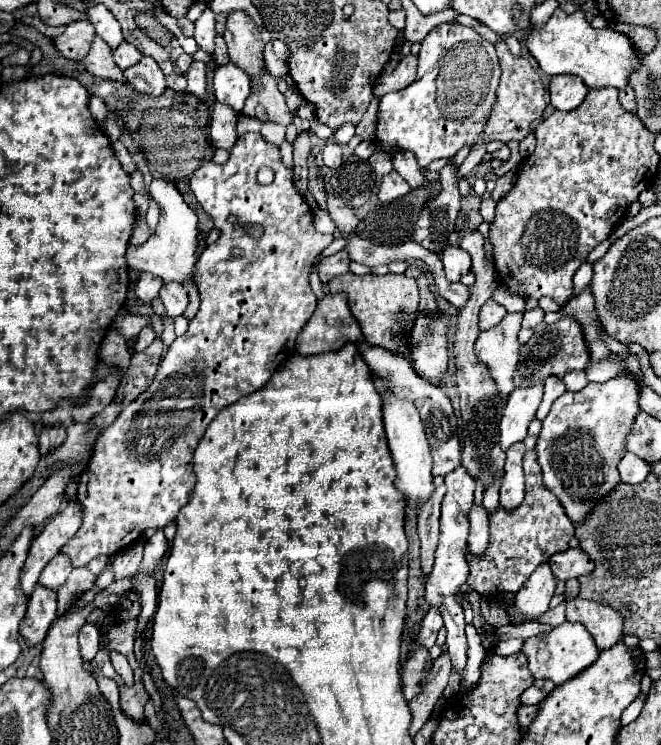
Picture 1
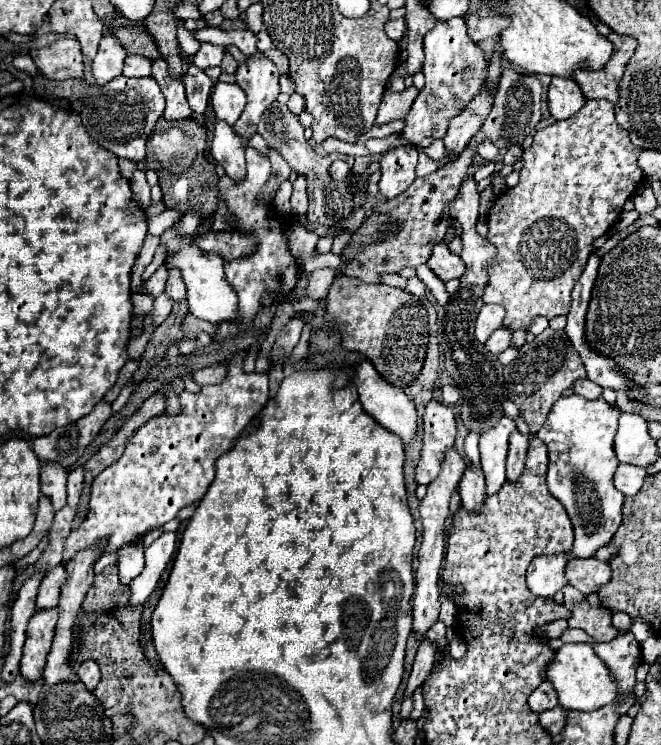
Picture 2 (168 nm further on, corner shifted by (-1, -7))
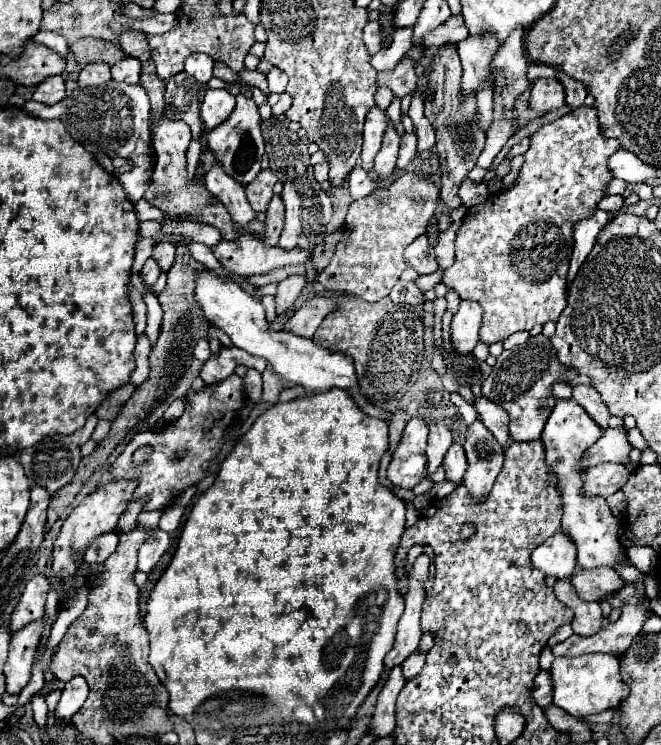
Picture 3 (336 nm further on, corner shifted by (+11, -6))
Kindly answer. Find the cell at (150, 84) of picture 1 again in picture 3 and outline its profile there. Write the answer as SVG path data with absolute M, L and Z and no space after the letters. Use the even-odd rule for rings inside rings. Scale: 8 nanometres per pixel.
M108 81L104 87L92 87L92 89L74 89L70 91L62 101L56 105L42 105L38 101L28 101L24 107L30 115L36 115L40 119L60 119L66 127L66 131L76 139L80 145L84 145L90 153L104 151L110 155L110 149L114 149L114 155L126 157L132 161L132 171L124 177L118 177L122 183L128 199L132 203L140 201L150 185L152 167L154 167L154 147L150 139L148 119L150 119L150 101L146 91L140 85L126 85Z

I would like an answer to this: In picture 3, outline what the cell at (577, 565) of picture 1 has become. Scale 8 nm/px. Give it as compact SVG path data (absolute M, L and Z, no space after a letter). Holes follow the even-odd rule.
M612 567L578 569L572 583L584 601L602 601L608 595L616 595L626 585Z

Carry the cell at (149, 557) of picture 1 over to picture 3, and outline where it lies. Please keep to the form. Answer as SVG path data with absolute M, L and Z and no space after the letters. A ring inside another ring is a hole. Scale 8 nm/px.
M154 529L150 539L140 547L138 553L138 571L150 573L154 569L154 565L160 561L160 557L166 553L170 545L170 537L166 531L162 529Z

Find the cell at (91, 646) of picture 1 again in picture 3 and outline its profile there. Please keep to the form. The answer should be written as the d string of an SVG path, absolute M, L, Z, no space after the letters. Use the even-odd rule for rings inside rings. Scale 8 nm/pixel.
M84 677L70 679L54 709L54 719L58 723L68 723L76 715L76 711L80 711L86 697L88 697L88 685L84 683Z

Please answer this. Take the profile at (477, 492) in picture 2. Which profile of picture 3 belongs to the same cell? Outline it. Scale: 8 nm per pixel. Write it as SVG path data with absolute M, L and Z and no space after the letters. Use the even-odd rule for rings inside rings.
M452 443L450 451L444 455L444 463L442 467L446 469L446 479L454 481L454 483L462 483L462 475L468 467L468 461L466 461L466 453L462 449L460 443Z

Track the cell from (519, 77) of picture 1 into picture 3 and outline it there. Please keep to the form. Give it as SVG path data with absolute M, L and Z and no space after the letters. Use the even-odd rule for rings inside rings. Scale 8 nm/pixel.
M402 173L388 187L354 201L346 213L344 237L336 245L330 265L318 275L324 287L348 291L364 301L378 301L390 293L406 269L404 249L422 233L436 213L438 189L418 173Z

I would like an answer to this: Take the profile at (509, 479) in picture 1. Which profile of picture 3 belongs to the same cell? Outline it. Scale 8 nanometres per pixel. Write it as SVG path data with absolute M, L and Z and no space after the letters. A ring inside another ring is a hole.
M474 397L472 401L476 413L478 413L478 419L492 431L492 435L498 439L498 443L502 447L508 445L508 415L496 407L492 401L488 401L486 397Z

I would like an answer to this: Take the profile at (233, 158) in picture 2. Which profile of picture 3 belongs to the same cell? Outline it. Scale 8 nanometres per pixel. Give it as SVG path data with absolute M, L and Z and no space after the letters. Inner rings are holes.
M214 163L214 167L206 173L204 183L208 191L226 205L232 221L242 227L242 233L250 233L248 223L256 219L256 211L250 207L244 187L236 183L232 177L228 177L220 167L220 163Z

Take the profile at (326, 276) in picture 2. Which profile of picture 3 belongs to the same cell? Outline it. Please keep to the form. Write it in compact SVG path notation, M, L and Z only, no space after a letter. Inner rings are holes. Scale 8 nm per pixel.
M292 275L292 277L284 279L282 283L278 283L278 291L274 295L276 313L284 315L294 305L294 301L302 293L302 289L304 289L304 277L302 275Z

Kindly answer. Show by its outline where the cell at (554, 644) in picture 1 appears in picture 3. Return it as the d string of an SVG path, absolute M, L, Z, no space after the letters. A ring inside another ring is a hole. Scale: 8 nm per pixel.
M590 653L590 655L580 655L580 657L556 657L550 669L550 675L554 683L554 705L574 717L596 715L608 709L618 711L620 703L630 693L630 687L622 681L622 675L620 675L620 659L608 653Z

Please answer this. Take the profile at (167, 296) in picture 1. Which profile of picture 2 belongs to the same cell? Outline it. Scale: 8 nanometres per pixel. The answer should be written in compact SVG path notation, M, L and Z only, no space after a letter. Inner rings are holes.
M168 270L168 282L166 282L164 294L166 294L172 302L182 302L182 300L186 300L186 288L184 288L184 282L182 282L178 270Z

